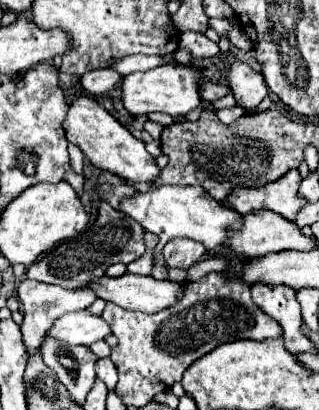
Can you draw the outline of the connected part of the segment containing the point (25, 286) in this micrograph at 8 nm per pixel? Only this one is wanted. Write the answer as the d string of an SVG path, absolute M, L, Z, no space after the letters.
M24 279L18 287L18 299L22 303L22 311L24 311L24 323L20 325L22 329L22 337L24 337L24 345L28 349L36 349L40 347L42 339L44 339L44 331L48 331L48 327L52 327L52 323L68 313L68 311L82 311L88 305L92 305L96 301L96 291L92 289L84 289L84 291L72 291L72 289L64 289L60 285L48 285L48 283L36 283L30 279Z

